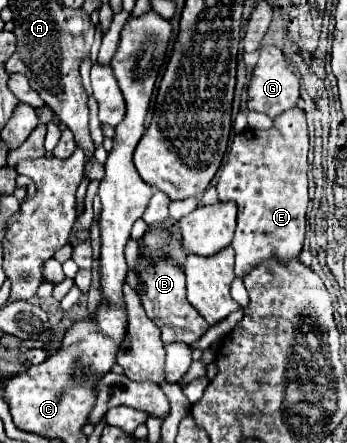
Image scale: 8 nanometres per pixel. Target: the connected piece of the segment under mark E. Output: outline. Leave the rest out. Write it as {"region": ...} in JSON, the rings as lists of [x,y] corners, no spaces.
{"region":[[[294,106],[284,114],[274,118],[274,126],[268,130],[244,130],[232,140],[228,158],[218,176],[218,196],[220,200],[232,200],[238,204],[238,226],[232,240],[236,252],[236,278],[244,278],[264,260],[280,260],[282,264],[300,256],[304,246],[306,230],[306,210],[308,210],[308,124],[304,110]]]}

